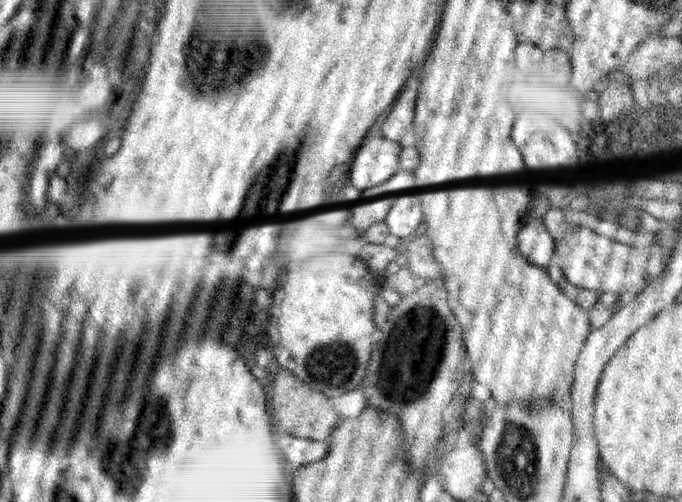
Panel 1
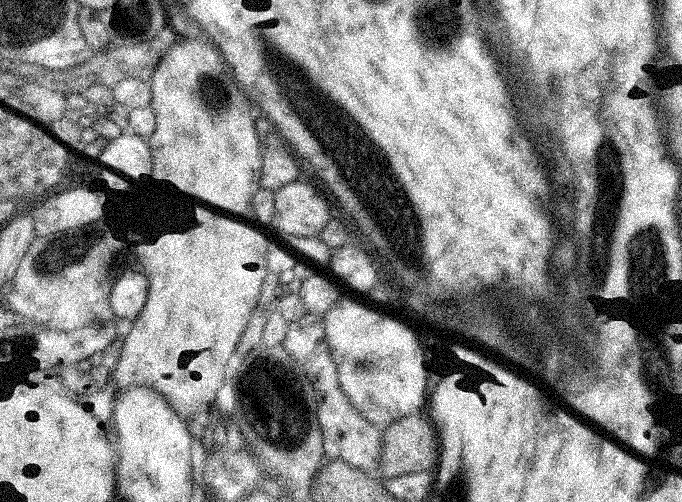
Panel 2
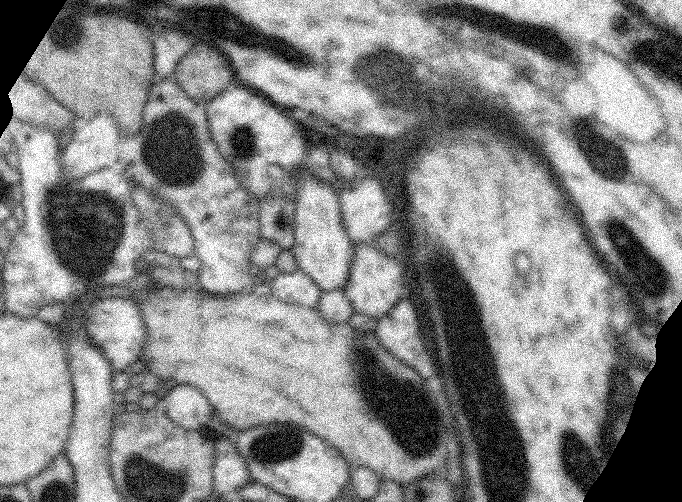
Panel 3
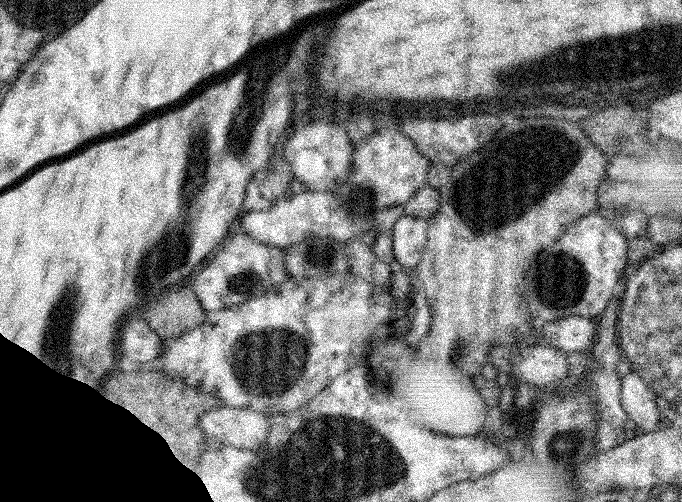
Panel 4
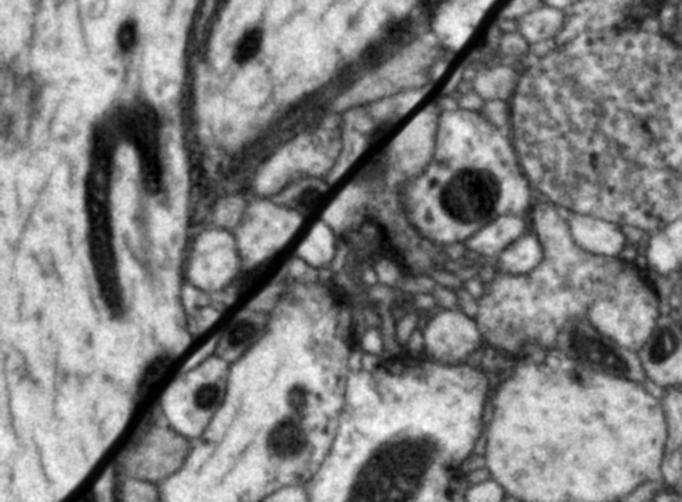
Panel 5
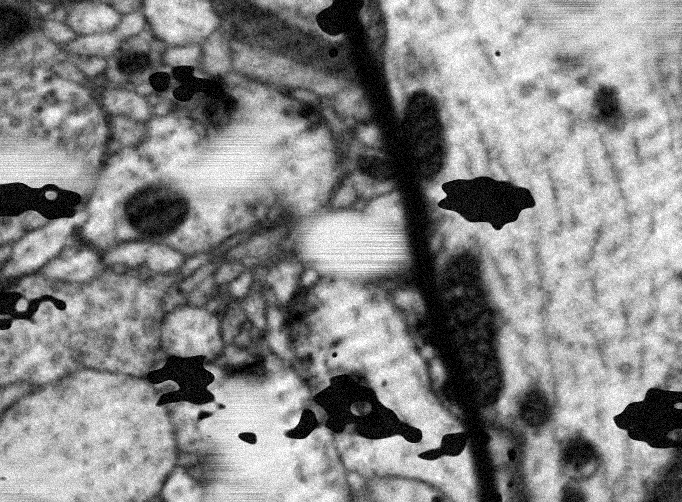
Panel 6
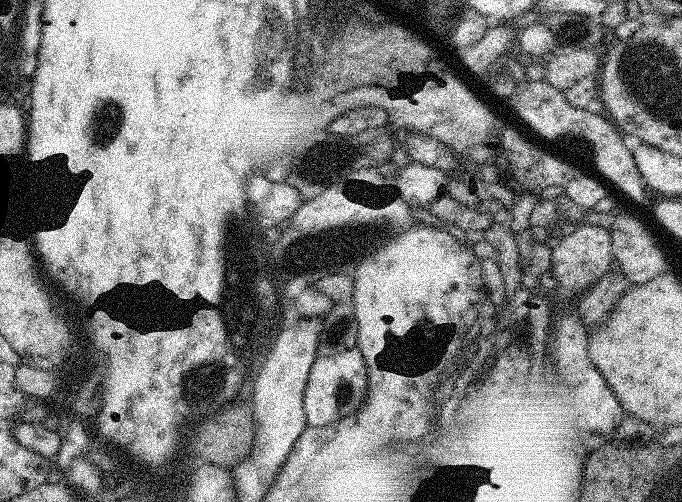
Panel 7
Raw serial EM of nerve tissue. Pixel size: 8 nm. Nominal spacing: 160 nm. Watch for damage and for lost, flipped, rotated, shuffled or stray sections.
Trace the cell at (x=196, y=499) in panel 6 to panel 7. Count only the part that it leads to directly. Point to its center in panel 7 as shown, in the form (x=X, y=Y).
(x=595, y=410)

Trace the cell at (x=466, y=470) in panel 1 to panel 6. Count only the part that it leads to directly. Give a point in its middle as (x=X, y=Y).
(x=413, y=500)

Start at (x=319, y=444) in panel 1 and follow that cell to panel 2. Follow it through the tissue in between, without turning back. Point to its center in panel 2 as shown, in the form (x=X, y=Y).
(x=413, y=488)

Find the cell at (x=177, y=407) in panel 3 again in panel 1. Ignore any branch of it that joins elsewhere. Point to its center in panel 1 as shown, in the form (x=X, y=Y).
(x=534, y=243)

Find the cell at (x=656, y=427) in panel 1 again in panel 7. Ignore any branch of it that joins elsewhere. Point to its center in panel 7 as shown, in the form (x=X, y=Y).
(x=681, y=343)

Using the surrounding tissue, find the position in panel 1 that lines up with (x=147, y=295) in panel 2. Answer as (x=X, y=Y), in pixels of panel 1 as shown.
(x=531, y=234)

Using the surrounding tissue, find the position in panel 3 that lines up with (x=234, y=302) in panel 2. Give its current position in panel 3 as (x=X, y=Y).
(x=226, y=313)

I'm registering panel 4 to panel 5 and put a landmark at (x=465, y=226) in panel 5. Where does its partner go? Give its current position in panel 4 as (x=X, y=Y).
(x=537, y=307)

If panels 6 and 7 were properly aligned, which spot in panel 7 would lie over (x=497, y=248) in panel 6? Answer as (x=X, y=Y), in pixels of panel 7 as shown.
(x=217, y=238)

